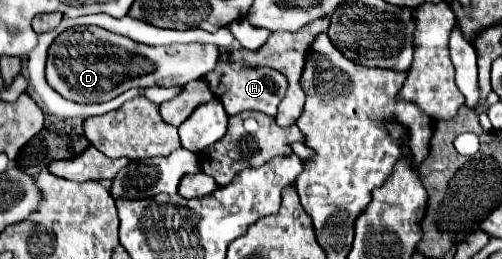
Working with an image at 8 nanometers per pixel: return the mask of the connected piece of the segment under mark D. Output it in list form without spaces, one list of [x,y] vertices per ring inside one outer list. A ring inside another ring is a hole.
[[[75,26],[61,32],[49,46],[47,84],[63,98],[79,104],[107,102],[129,88],[173,88],[199,80],[213,72],[219,62],[219,48],[213,44],[145,46],[99,26]]]

